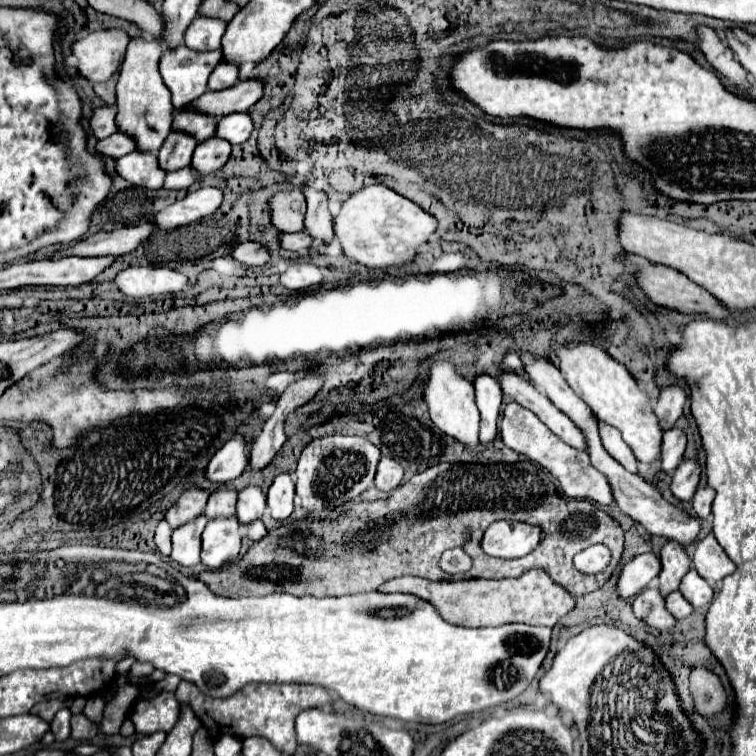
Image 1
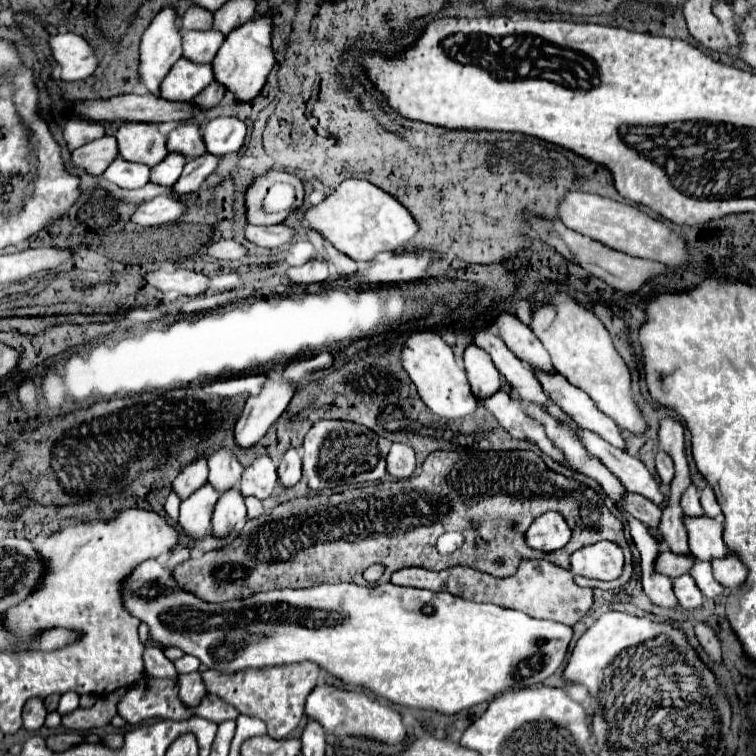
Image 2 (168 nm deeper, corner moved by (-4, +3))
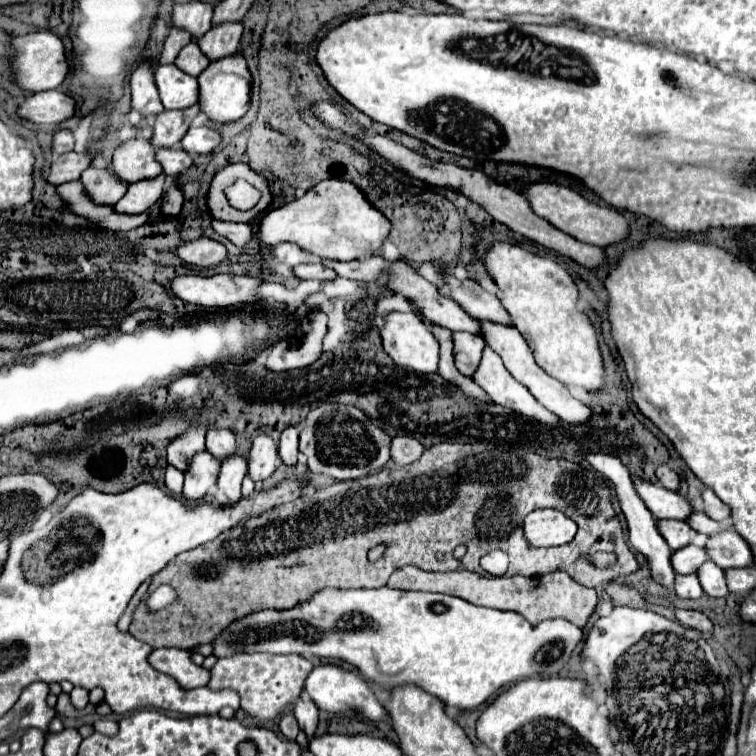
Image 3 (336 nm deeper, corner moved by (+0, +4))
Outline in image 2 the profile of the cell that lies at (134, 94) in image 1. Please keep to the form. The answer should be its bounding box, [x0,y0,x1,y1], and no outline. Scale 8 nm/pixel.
[115,122,167,166]

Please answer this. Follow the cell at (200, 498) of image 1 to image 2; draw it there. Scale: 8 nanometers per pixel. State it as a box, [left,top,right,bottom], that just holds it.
[173,460,207,500]

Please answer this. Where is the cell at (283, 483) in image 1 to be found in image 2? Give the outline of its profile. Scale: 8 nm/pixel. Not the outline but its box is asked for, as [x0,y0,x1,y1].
[277,448,301,488]

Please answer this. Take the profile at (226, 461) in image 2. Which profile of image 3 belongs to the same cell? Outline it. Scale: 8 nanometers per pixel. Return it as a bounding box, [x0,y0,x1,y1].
[207,425,235,461]

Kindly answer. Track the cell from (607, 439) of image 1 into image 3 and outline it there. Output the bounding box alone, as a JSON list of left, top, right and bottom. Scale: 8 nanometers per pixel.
[479,321,591,423]

